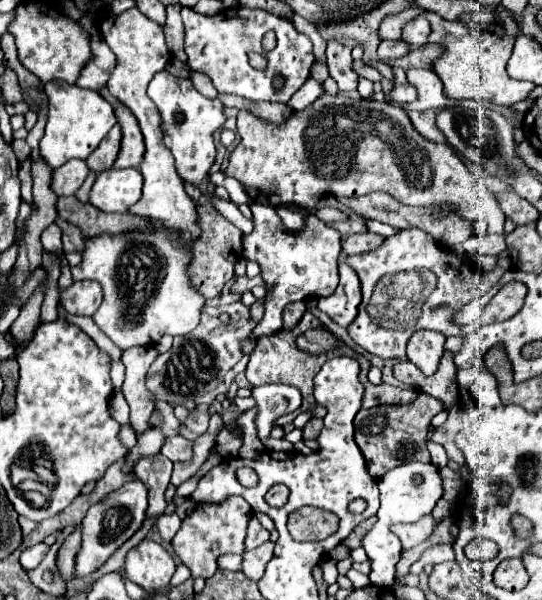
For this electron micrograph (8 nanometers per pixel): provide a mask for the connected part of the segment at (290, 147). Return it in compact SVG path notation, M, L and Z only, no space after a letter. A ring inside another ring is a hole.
M321 95L307 109L291 113L289 119L279 125L267 123L255 117L251 111L243 109L237 115L237 133L241 137L241 143L229 155L229 167L225 169L225 175L241 181L247 195L257 203L267 203L273 207L299 203L299 207L313 211L323 195L361 197L373 191L383 191L393 195L403 205L455 205L461 217L469 221L475 221L479 217L493 219L493 233L503 233L505 215L497 211L497 199L493 199L489 191L485 193L483 189L479 189L477 179L469 173L469 169L447 143L433 143L417 133L407 111L403 111L401 107L389 107L385 101L381 103L349 99L343 95ZM383 127L391 127L391 145L381 135Z

